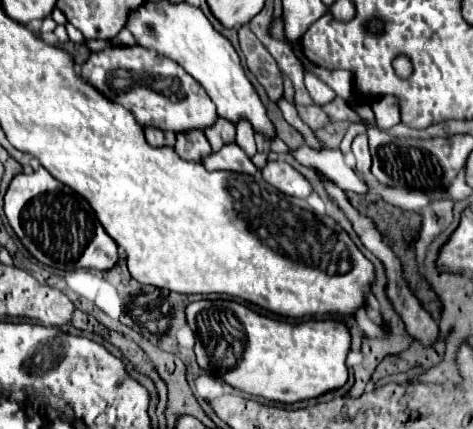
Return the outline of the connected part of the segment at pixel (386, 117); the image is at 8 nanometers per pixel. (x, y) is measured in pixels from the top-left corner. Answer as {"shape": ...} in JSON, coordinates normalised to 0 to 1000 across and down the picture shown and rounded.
{"shape":[[[808,224],[786,242],[795,289],[808,303],[820,303],[846,284],[846,247],[837,242],[837,224]]]}

